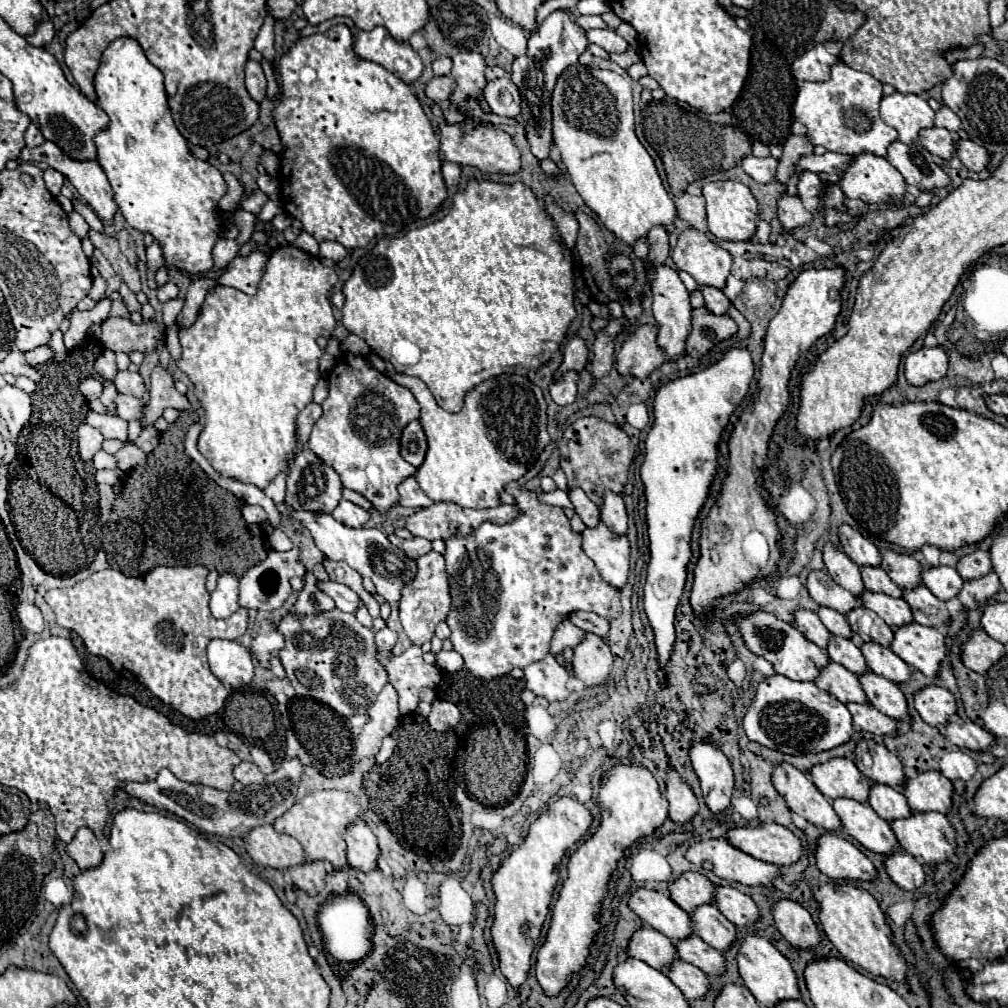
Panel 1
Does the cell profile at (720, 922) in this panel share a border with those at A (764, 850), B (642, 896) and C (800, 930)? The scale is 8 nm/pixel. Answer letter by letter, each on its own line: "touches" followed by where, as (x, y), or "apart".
A: apart
B: touches (691, 924)
C: apart

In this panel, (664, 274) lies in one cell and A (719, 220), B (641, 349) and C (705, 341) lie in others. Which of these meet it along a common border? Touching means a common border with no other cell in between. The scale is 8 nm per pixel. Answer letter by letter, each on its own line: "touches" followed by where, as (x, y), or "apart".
A: apart
B: touches (659, 344)
C: touches (689, 331)

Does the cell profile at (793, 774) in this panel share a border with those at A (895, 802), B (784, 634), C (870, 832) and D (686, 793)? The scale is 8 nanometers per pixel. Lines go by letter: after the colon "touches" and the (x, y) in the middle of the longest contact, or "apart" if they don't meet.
A: apart
B: apart
C: touches (835, 813)
D: apart

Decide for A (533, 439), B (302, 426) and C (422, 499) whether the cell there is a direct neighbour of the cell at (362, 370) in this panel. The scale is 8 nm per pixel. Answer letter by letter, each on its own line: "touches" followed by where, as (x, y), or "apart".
A: touches (411, 394)
B: touches (314, 424)
C: touches (397, 487)

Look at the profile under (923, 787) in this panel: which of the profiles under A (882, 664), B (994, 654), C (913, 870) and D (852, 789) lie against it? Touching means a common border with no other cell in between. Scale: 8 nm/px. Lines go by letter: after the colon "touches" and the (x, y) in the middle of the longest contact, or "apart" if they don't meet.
A: apart
B: apart
C: apart
D: apart

